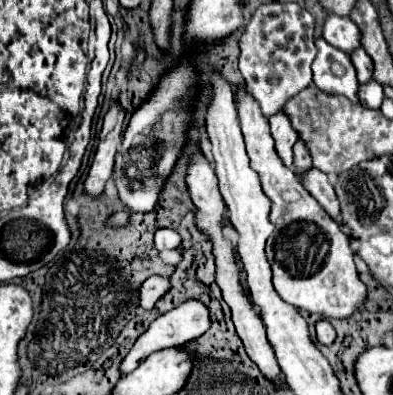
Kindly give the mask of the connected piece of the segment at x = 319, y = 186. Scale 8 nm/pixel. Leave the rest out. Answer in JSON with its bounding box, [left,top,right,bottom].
[303,168,343,228]

